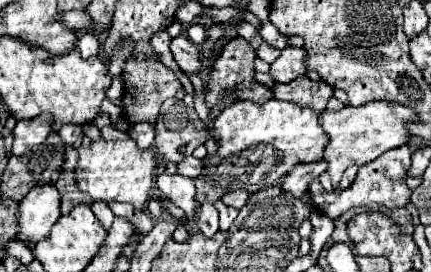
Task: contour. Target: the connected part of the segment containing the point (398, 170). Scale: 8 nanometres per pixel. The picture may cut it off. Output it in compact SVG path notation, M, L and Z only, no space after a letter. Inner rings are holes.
M406 144L398 146L394 150L388 150L386 154L382 154L382 158L376 158L374 162L364 164L358 170L356 180L346 190L340 190L340 194L336 194L336 190L326 192L316 180L312 180L308 190L312 194L314 206L332 220L338 218L340 214L344 214L348 208L354 208L354 206L384 206L384 208L404 206L410 200L410 192L406 188L406 170L410 168L410 154L412 154L412 150Z

